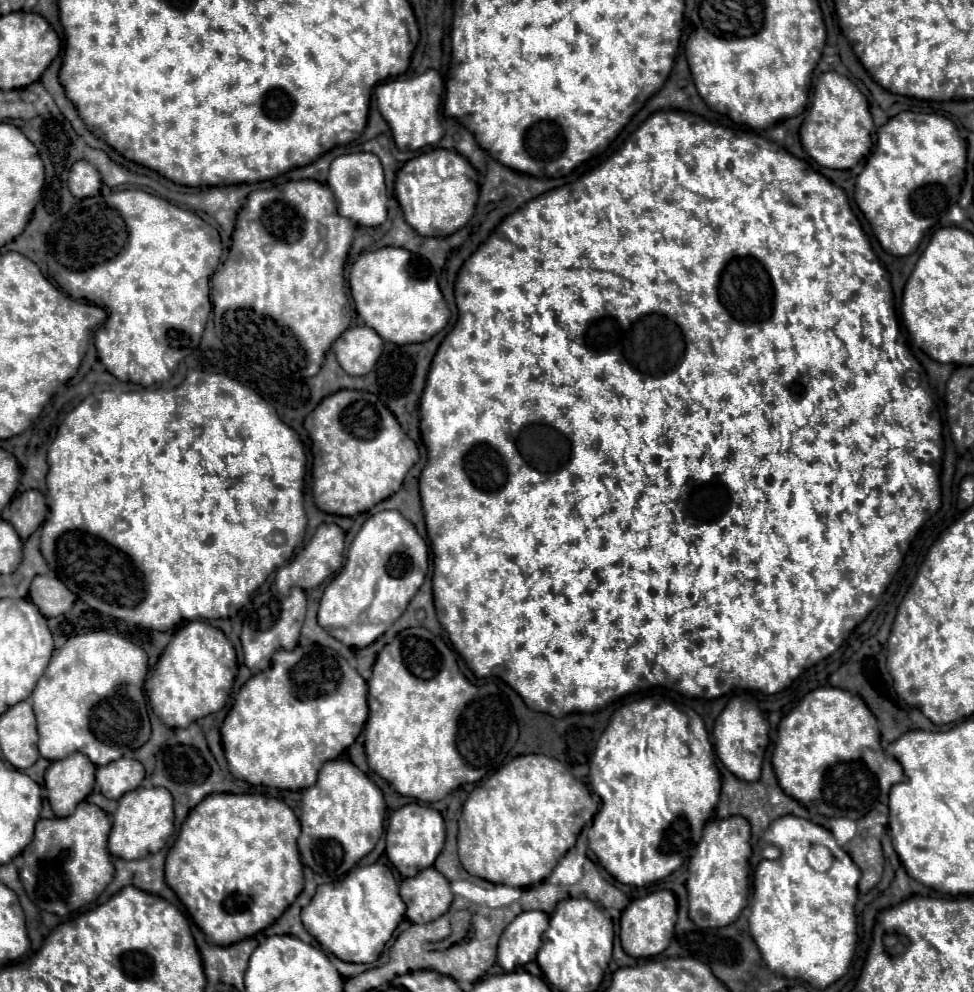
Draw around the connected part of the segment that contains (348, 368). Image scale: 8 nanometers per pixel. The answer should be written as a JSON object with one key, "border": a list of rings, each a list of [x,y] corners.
{"border":[[[354,326],[342,332],[332,350],[344,372],[350,376],[364,376],[382,354],[382,338],[368,326]]]}

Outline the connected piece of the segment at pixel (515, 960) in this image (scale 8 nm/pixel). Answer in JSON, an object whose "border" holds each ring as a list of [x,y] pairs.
{"border":[[[522,912],[504,930],[498,942],[498,962],[506,972],[512,972],[536,960],[542,946],[542,934],[548,928],[548,914]]]}

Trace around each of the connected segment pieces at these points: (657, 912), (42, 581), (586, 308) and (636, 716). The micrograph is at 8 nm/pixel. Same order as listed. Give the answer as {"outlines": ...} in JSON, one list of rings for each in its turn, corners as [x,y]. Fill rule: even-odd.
{"outlines":[[[[658,890],[640,900],[634,900],[622,912],[622,918],[620,918],[620,940],[622,940],[624,952],[634,958],[650,958],[664,952],[674,934],[676,918],[678,918],[676,898],[670,890]]],[[[36,576],[30,586],[30,600],[46,618],[50,618],[70,612],[76,596],[56,576]]],[[[658,110],[630,135],[623,148],[588,174],[582,175],[572,186],[546,192],[530,200],[526,210],[520,208],[512,216],[504,218],[488,242],[464,262],[454,286],[458,322],[444,338],[432,360],[419,404],[419,428],[428,448],[428,464],[420,474],[420,498],[434,556],[432,590],[436,614],[456,652],[468,662],[470,670],[478,678],[494,676],[504,680],[522,696],[528,708],[546,712],[554,718],[562,718],[570,712],[598,712],[634,690],[644,690],[644,686],[672,686],[684,696],[704,700],[720,698],[734,688],[776,694],[788,688],[806,668],[834,654],[854,628],[874,610],[900,569],[906,546],[910,546],[926,518],[940,508],[938,474],[942,466],[942,424],[930,396],[924,364],[910,351],[904,334],[900,332],[897,312],[902,303],[904,286],[896,294],[892,274],[884,262],[886,254],[856,204],[854,190],[852,194],[846,194],[828,178],[814,172],[804,160],[792,156],[782,146],[776,148],[774,142],[768,142],[755,133],[708,122],[702,116],[682,110]],[[658,404],[674,404],[674,428],[658,428]],[[822,456],[834,456],[834,464],[814,462],[822,460]]],[[[652,696],[630,702],[630,704],[622,706],[622,708],[618,708],[612,714],[610,724],[606,726],[604,734],[600,736],[600,740],[596,744],[596,752],[594,752],[594,758],[592,758],[592,764],[590,764],[588,778],[590,778],[590,788],[602,798],[602,810],[594,816],[592,828],[588,830],[588,846],[596,854],[600,864],[606,868],[606,872],[610,872],[618,882],[630,884],[630,886],[646,886],[646,884],[662,880],[670,872],[678,870],[690,858],[692,850],[700,842],[702,828],[704,828],[706,820],[712,816],[712,812],[714,812],[714,808],[718,804],[718,796],[720,796],[720,774],[718,774],[718,768],[716,768],[714,748],[710,744],[710,736],[706,734],[706,726],[702,722],[702,718],[692,708],[677,706],[665,699],[656,701]]]]}

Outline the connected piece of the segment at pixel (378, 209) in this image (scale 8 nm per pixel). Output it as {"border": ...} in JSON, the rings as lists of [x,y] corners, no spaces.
{"border":[[[356,152],[338,156],[330,164],[328,174],[328,186],[332,188],[336,200],[338,200],[338,214],[344,218],[350,218],[358,226],[380,226],[386,222],[386,186],[384,186],[384,172],[378,156]]]}

